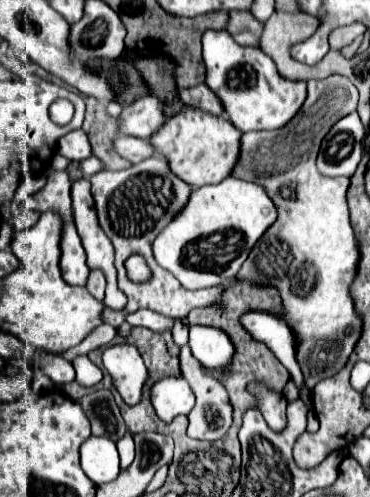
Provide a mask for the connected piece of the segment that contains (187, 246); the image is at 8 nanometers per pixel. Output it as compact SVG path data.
M230 176L220 184L194 190L186 212L182 212L174 224L168 224L154 240L154 258L188 290L228 284L238 274L252 246L276 218L278 210L264 186Z

